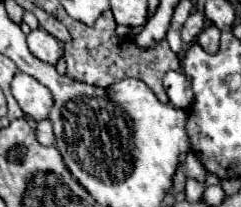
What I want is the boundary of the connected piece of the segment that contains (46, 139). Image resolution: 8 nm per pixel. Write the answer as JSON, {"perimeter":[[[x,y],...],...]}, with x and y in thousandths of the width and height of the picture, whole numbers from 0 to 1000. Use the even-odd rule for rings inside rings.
{"perimeter":[[[187,575],[187,585],[162,585],[162,594],[154,594],[154,623],[145,623],[145,643],[154,643],[154,681],[162,681],[170,700],[228,700],[220,604],[212,604],[212,585],[203,585],[203,575]]]}

